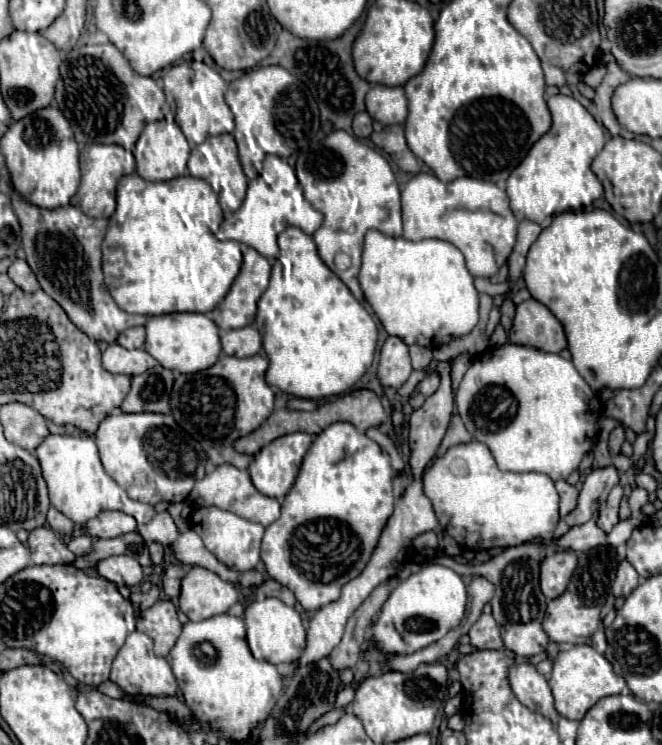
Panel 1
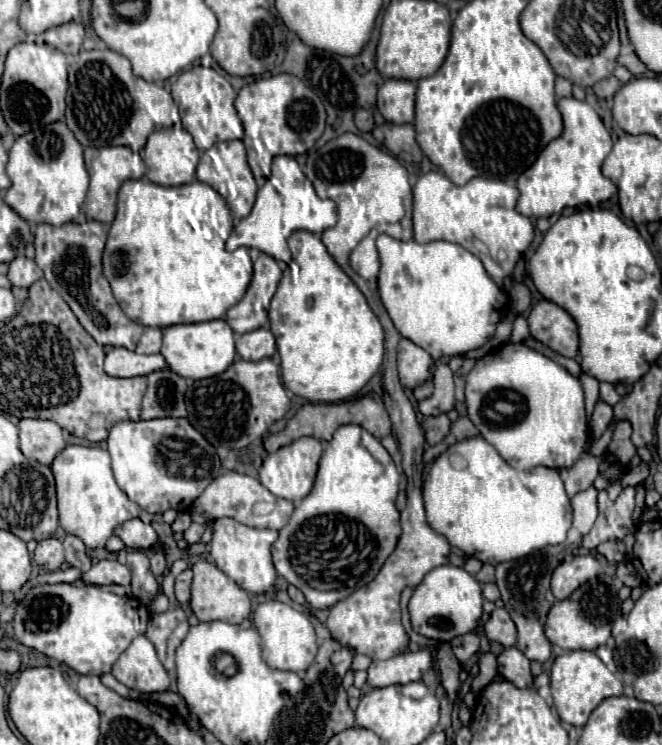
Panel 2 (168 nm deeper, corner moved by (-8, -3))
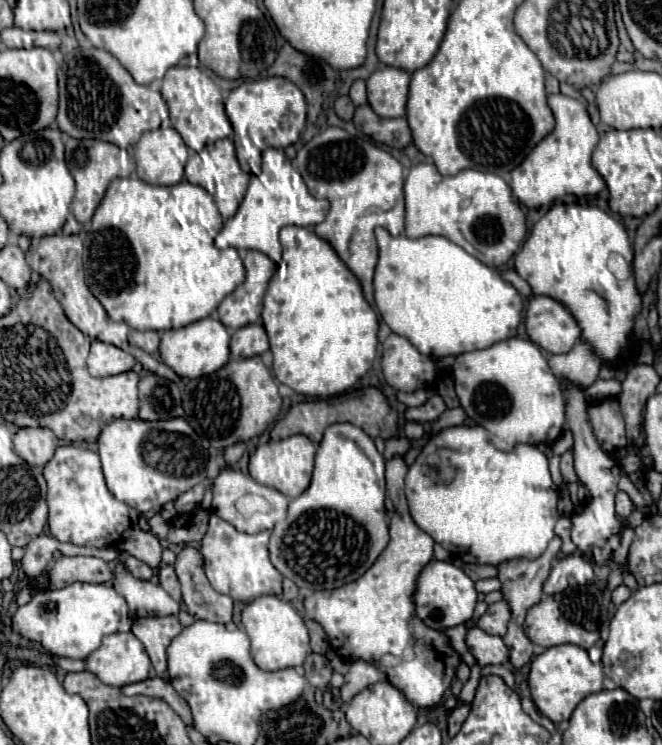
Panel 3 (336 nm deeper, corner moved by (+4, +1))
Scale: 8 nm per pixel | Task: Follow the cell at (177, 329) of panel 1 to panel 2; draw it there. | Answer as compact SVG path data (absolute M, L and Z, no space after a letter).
M224 319L166 327L164 345L160 353L164 355L168 367L174 373L180 373L180 377L194 379L194 381L204 377L214 377L216 373L224 373L224 369L228 369L228 365L232 365L232 361L236 359L234 331Z

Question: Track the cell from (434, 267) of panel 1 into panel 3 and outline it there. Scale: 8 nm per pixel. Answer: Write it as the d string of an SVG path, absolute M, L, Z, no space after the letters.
M376 227L374 233L378 241L378 265L374 275L374 299L378 313L396 335L412 341L412 345L416 345L420 353L440 359L472 349L486 349L496 341L504 341L504 337L516 335L522 313L522 297L510 283L500 277L498 269L486 267L484 263L476 261L476 257L472 257L446 237L392 237L382 227Z

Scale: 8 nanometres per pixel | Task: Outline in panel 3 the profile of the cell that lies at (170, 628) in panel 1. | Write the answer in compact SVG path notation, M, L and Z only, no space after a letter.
M176 615L166 617L146 617L136 619L132 625L132 633L142 641L146 653L158 675L166 673L166 647L180 633L182 625Z

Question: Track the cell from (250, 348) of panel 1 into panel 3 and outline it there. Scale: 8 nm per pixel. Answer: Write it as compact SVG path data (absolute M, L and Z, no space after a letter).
M258 323L240 327L240 329L236 329L232 333L232 341L230 341L230 355L232 355L232 359L262 355L266 349L268 349L266 331Z

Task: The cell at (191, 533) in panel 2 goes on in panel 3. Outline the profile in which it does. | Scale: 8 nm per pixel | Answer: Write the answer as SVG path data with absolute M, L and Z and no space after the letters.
M126 529L122 533L122 539L118 541L118 549L134 555L136 559L148 563L152 569L156 569L160 565L160 557L162 557L162 547L156 535L142 529Z

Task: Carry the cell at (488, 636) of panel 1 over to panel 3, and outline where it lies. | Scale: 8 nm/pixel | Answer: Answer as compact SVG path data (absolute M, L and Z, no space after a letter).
M498 601L498 603L488 605L488 611L480 617L478 627L490 635L504 637L508 621L510 621L510 609L508 609L506 601Z

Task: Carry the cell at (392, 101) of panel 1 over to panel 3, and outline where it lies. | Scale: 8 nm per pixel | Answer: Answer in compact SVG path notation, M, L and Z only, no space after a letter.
M380 67L366 81L368 103L380 117L404 117L410 75L404 69Z

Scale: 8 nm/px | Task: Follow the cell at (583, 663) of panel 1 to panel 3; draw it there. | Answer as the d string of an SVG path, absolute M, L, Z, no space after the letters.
M556 645L546 649L542 655L538 655L530 665L528 685L532 693L532 701L536 703L538 711L548 717L554 725L564 729L568 725L568 719L576 705L592 695L604 689L604 671L600 665L594 665L586 653L586 649L578 645Z

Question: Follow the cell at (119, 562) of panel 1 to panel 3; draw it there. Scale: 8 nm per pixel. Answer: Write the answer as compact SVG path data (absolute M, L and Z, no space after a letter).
M60 557L50 569L50 585L66 587L74 581L106 583L112 579L112 569L96 557Z

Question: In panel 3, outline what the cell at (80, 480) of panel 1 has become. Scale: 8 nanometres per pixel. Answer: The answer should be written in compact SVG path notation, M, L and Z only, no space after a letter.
M76 445L58 447L54 457L44 465L44 479L47 484L48 525L50 533L58 541L104 549L106 545L116 545L122 531L130 527L128 505L108 491L96 451Z

